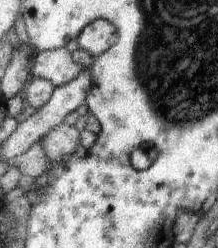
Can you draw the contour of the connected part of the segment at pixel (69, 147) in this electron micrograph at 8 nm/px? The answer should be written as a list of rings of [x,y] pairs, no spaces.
[[[63,122],[41,140],[43,149],[53,164],[67,160],[80,147],[79,134],[75,126]]]

